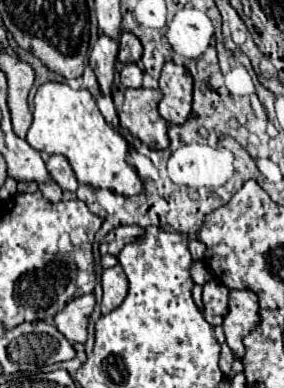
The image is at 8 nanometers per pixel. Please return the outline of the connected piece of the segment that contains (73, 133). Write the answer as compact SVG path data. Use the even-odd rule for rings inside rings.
M44 83L34 97L34 121L28 129L26 141L36 151L60 153L72 165L76 179L94 189L108 189L124 197L140 195L144 191L142 179L134 165L126 159L132 145L104 121L98 105L88 89L72 89L66 83Z

